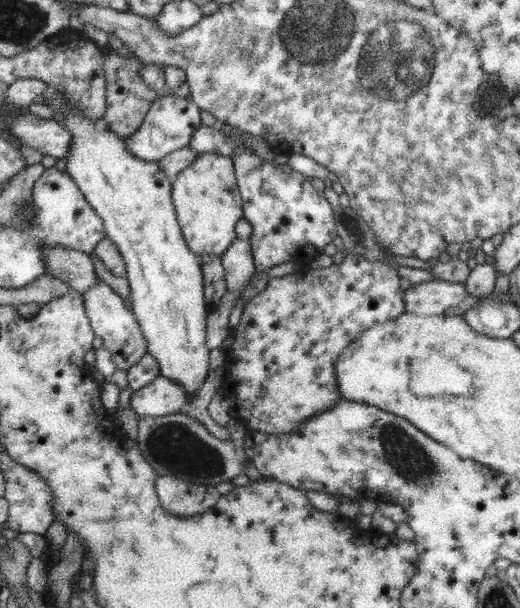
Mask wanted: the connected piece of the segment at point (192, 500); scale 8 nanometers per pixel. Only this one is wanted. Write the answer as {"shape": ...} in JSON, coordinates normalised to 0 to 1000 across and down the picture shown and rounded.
{"shape":[[[306,781],[300,785],[300,813],[308,832],[323,845],[348,852],[394,844],[423,816],[413,801]]]}

